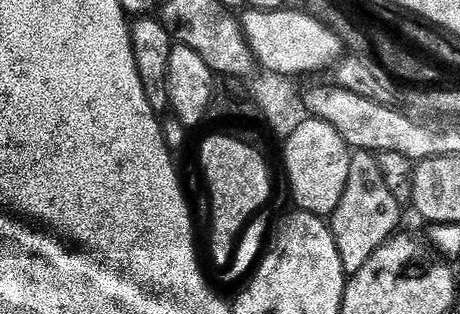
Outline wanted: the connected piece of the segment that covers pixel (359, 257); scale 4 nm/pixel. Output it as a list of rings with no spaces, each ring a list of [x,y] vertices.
[[[359,150],[350,158],[350,178],[346,178],[346,190],[342,190],[342,202],[332,211],[330,227],[334,234],[334,246],[338,246],[338,258],[342,258],[345,273],[362,270],[366,262],[386,241],[397,235],[402,205],[394,202],[394,194],[382,179],[376,156]]]

